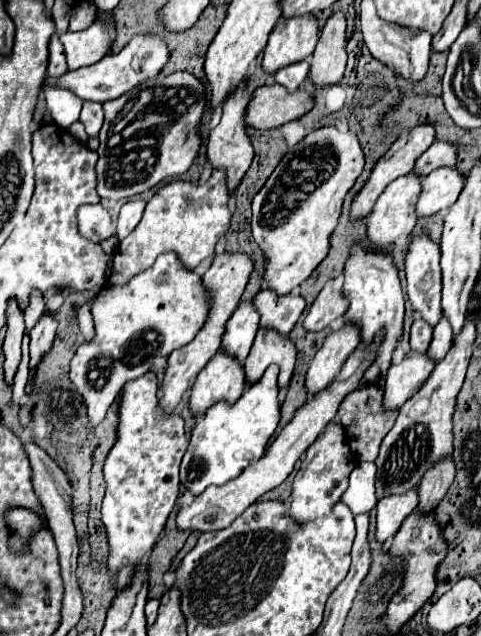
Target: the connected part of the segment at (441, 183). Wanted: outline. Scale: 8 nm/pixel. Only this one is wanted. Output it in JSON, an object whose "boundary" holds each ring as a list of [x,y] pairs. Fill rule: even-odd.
{"boundary":[[[443,166],[423,178],[423,192],[417,202],[419,216],[431,216],[439,210],[447,210],[457,202],[465,186],[463,174],[455,166]]]}

